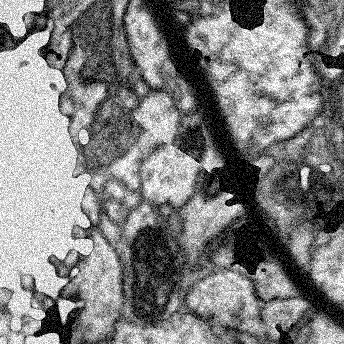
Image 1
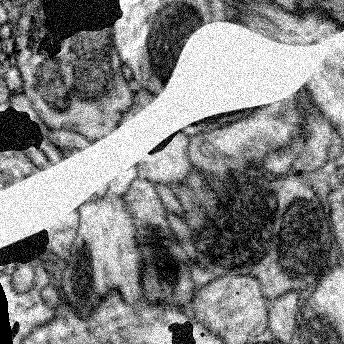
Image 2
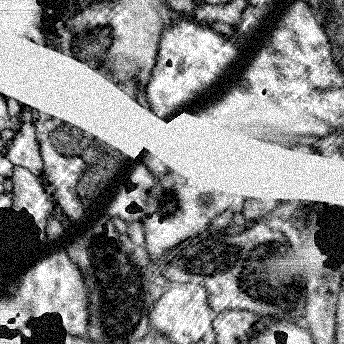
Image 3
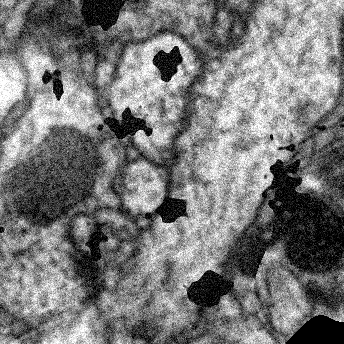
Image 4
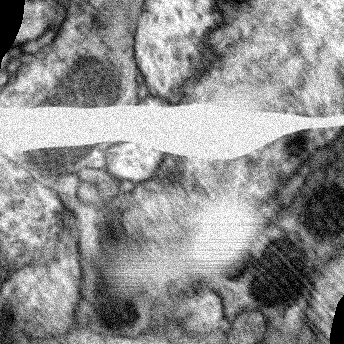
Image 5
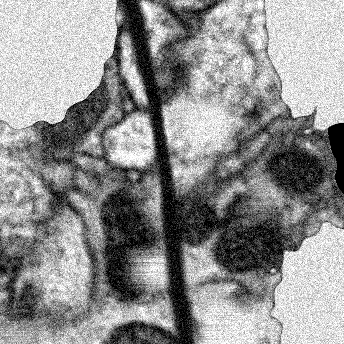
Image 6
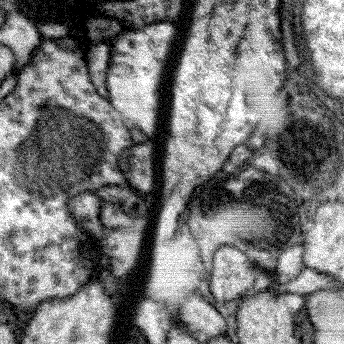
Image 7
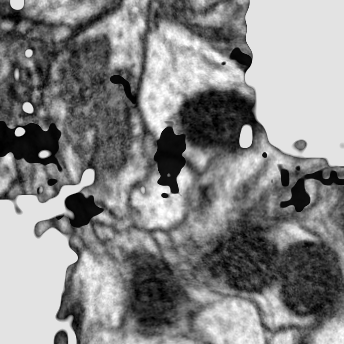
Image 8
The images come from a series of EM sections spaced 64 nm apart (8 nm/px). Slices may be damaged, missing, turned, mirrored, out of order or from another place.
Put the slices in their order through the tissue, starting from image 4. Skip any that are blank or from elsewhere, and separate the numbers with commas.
4, 7, 5, 6, 1, 3, 8, 2

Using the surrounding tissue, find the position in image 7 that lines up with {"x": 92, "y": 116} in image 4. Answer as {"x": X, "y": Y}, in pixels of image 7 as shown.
{"x": 87, "y": 98}

